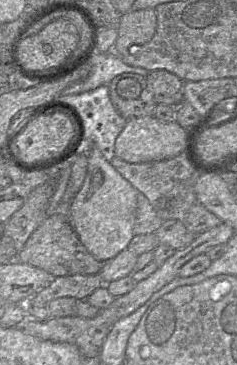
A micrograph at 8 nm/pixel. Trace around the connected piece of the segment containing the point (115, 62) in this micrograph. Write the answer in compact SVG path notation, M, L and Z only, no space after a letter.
M114 51L97 53L90 62L91 70L89 76L85 80L65 88L61 96L80 94L94 90L102 85L108 85L113 78L123 73L135 73L147 77L151 72L142 67L127 65Z

